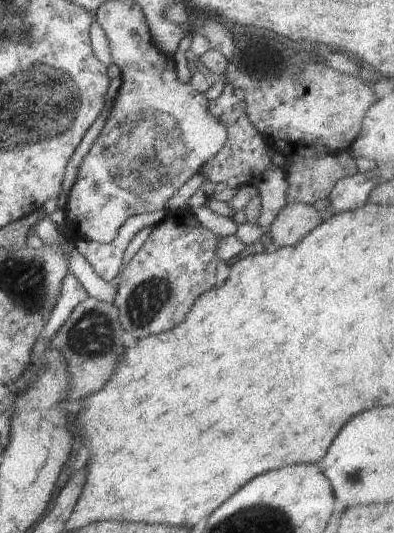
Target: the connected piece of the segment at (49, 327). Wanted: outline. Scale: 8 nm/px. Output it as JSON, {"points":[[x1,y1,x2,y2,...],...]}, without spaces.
{"points":[[67,273,62,280,56,305,44,325,41,337,51,338,65,324,74,308,87,297,87,291,79,279,74,274]]}

